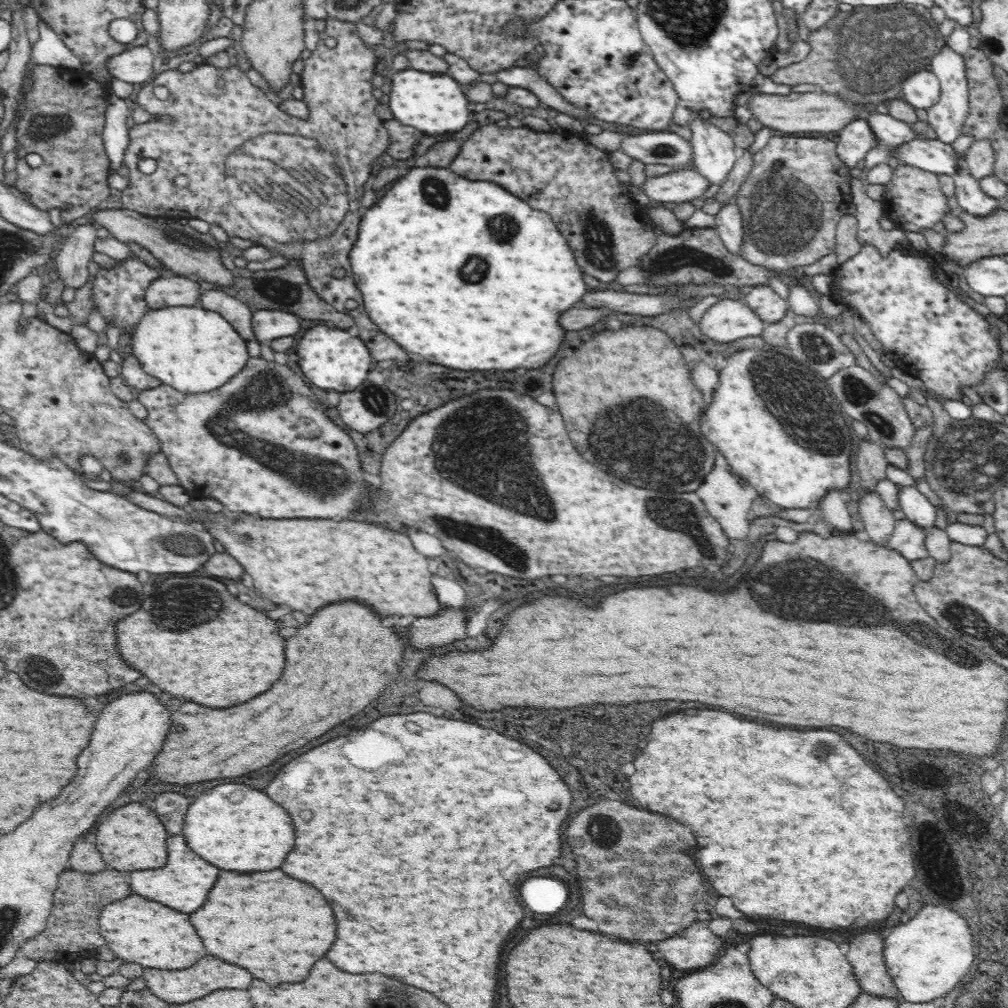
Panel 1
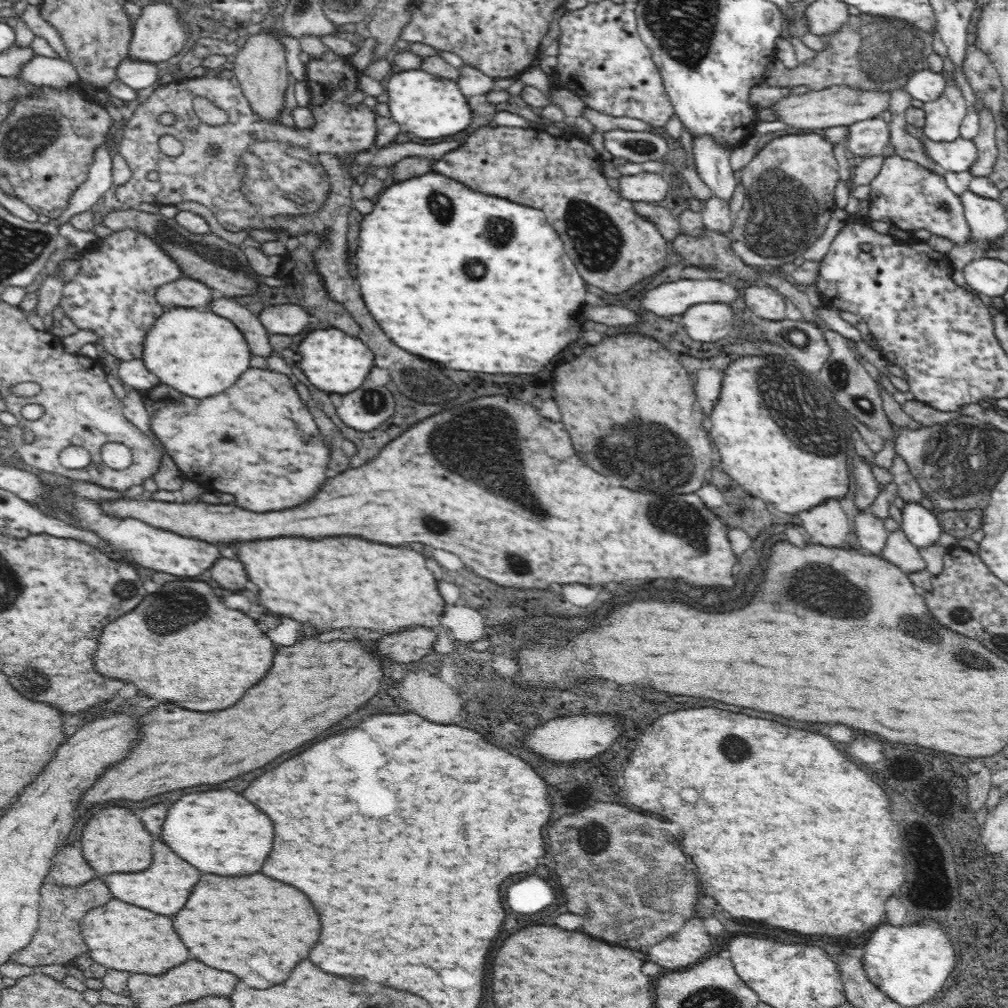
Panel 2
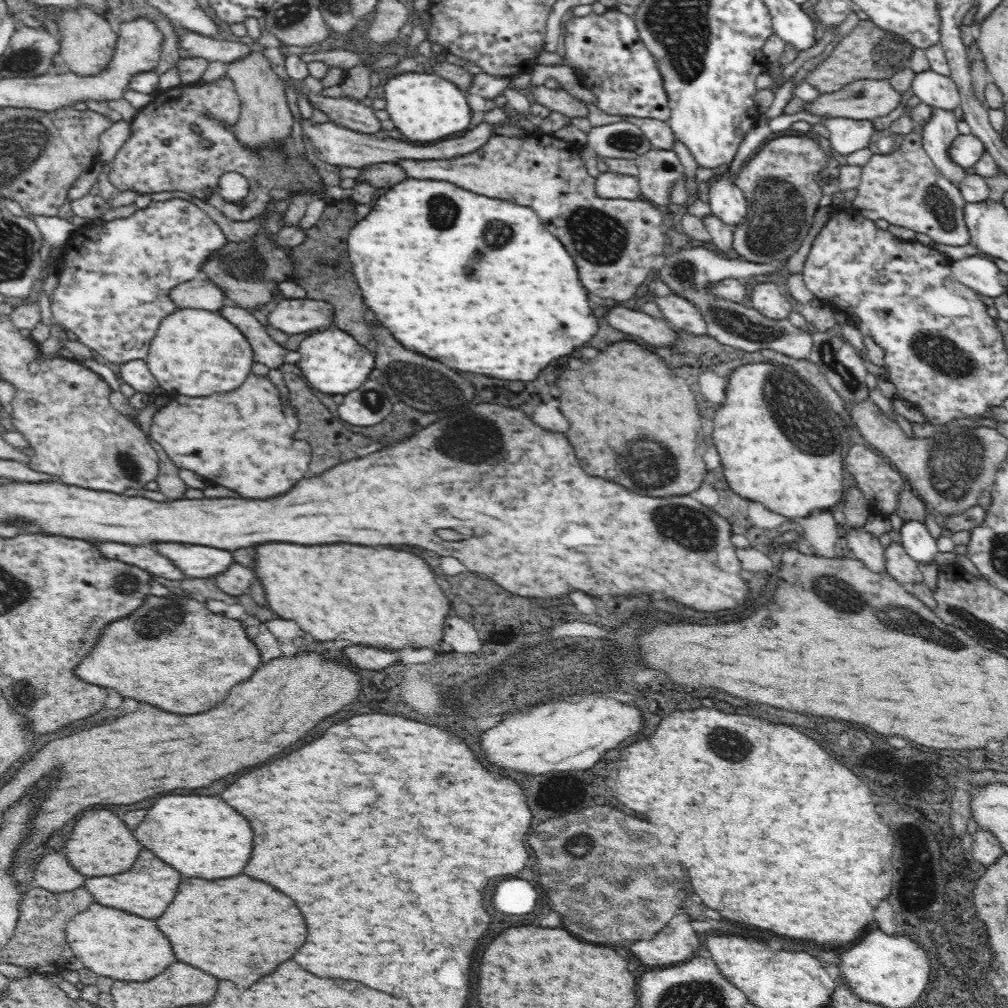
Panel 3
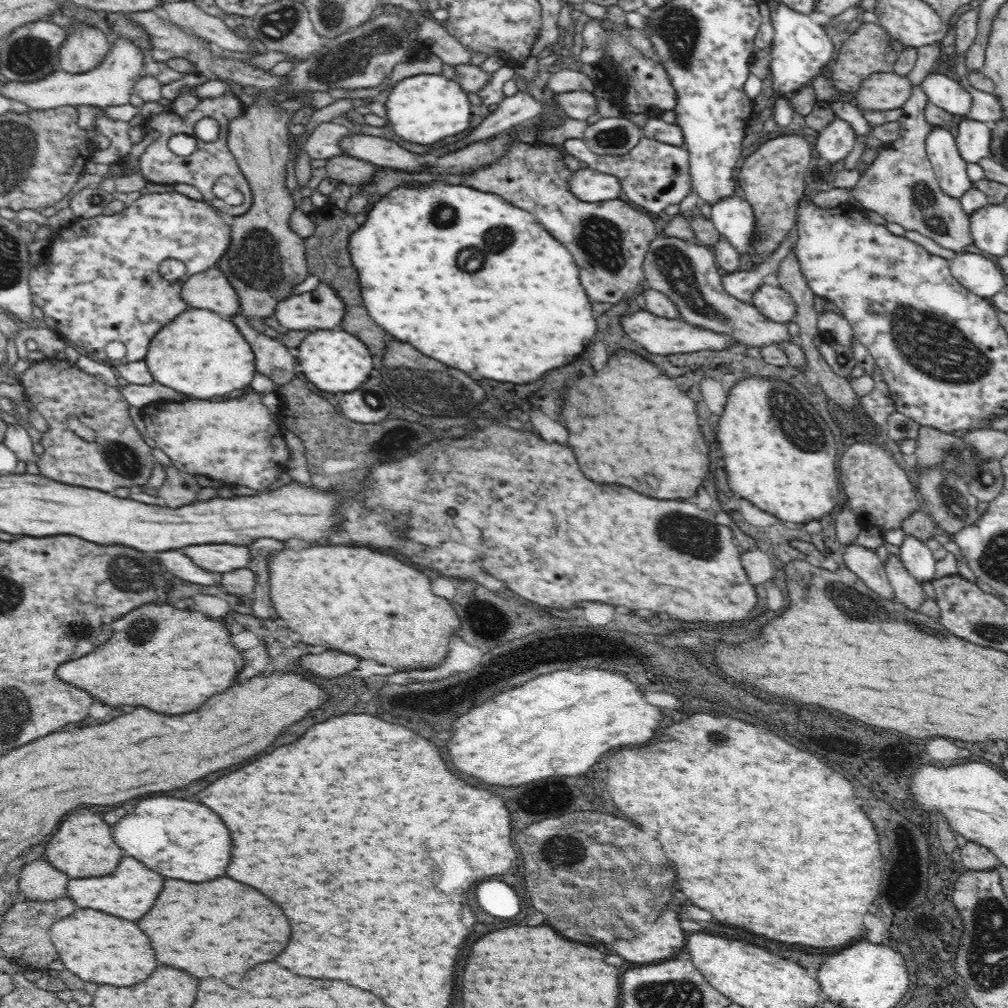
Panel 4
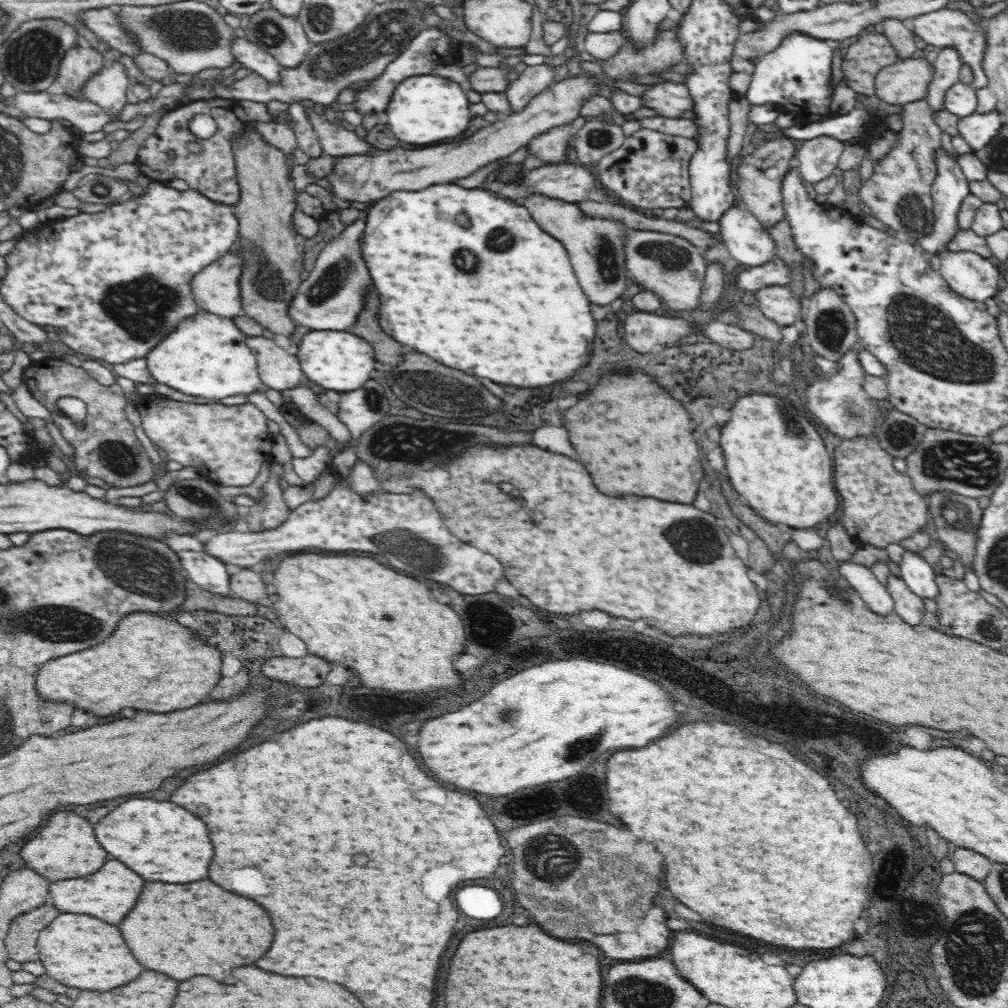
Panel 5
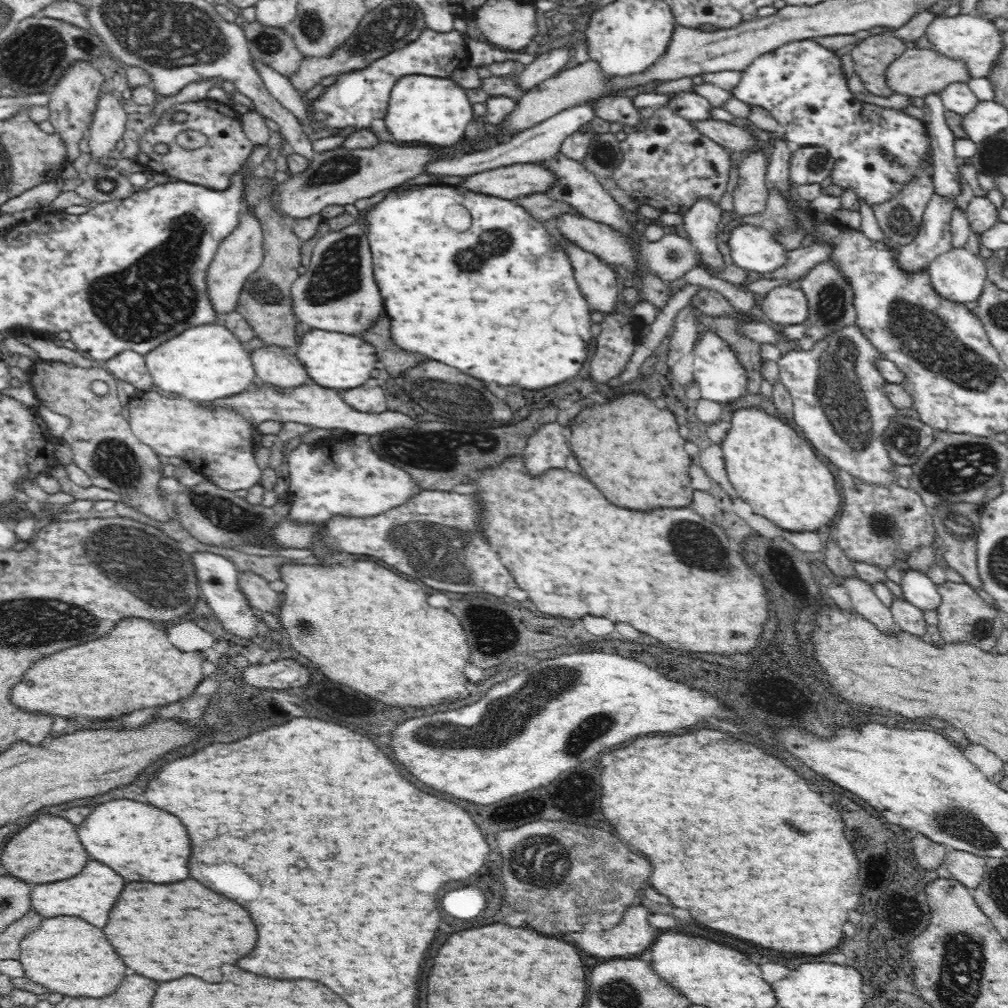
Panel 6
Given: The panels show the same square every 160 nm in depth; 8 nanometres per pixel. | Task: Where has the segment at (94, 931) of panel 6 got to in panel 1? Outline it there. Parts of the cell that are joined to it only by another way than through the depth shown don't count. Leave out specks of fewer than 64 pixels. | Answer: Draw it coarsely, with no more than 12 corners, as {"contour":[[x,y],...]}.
{"contour":[[136,894],[100,910],[110,948],[145,969],[204,958],[188,914]]}

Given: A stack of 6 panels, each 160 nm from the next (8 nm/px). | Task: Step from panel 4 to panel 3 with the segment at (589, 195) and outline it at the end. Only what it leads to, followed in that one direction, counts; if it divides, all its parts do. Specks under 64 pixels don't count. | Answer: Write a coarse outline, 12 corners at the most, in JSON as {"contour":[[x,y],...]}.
{"contour":[[609,170],[597,176],[596,195],[641,197],[635,178]]}

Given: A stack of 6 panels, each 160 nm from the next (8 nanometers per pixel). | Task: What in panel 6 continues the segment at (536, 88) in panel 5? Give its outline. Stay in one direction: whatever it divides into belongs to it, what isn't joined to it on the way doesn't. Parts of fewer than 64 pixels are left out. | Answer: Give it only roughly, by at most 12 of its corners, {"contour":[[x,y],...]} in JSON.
{"contour":[[572,46],[538,56],[513,81],[524,93],[556,76],[572,60]]}

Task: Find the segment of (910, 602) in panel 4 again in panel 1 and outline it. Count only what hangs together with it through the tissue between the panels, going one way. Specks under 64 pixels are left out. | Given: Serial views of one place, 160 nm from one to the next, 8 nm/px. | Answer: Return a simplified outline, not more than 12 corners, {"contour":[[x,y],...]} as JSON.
{"contour":[[905,517],[885,545],[909,561],[930,557],[926,529]]}

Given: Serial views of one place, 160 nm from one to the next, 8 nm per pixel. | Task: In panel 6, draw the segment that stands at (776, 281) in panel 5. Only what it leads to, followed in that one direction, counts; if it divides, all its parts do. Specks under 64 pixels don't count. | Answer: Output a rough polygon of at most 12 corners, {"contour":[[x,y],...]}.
{"contour":[[815,242],[787,251],[783,267],[762,274],[770,280],[798,282],[820,262],[833,246]]}

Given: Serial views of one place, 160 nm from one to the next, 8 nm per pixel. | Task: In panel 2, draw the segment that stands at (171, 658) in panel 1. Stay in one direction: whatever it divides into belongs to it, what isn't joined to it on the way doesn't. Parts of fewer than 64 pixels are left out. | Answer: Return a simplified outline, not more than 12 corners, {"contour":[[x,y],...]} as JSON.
{"contour":[[206,582],[104,626],[104,678],[222,710],[274,642]]}

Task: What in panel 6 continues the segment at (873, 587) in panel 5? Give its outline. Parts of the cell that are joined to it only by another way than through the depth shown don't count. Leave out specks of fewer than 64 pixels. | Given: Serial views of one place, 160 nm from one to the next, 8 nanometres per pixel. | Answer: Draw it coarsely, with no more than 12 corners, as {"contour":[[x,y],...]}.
{"contour":[[842,577],[852,607],[882,632],[900,630],[872,585]]}

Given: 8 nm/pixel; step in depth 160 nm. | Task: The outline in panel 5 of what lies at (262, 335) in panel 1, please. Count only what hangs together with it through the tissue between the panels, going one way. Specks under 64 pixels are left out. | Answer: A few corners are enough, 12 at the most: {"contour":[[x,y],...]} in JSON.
{"contour":[[364,221],[318,253],[288,314],[312,330],[356,322],[372,278]]}

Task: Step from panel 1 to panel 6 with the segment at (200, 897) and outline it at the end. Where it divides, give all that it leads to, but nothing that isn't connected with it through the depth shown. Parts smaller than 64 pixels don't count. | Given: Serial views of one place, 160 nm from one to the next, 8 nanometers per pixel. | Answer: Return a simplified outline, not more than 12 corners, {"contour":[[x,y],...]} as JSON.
{"contour":[[88,862],[72,880],[32,884],[31,910],[104,926],[120,878]]}

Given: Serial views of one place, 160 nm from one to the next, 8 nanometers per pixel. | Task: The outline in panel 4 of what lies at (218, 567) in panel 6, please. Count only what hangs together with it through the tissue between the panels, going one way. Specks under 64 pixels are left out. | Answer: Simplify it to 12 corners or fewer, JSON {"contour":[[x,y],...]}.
{"contour":[[178,550],[162,552],[172,578],[219,585],[220,574],[196,566]]}

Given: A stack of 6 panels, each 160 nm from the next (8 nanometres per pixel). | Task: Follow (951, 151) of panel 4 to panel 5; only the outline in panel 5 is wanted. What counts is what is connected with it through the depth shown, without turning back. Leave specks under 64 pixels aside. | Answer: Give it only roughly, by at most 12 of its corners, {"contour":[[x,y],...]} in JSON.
{"contour":[[939,148],[932,220],[916,243],[942,254],[971,193],[958,161]]}

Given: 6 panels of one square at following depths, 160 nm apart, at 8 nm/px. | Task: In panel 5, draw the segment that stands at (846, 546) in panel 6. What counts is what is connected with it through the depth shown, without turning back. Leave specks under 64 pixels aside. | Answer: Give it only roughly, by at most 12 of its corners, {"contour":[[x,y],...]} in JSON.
{"contour":[[878,436],[836,447],[842,525],[886,548],[926,529],[927,498]]}

